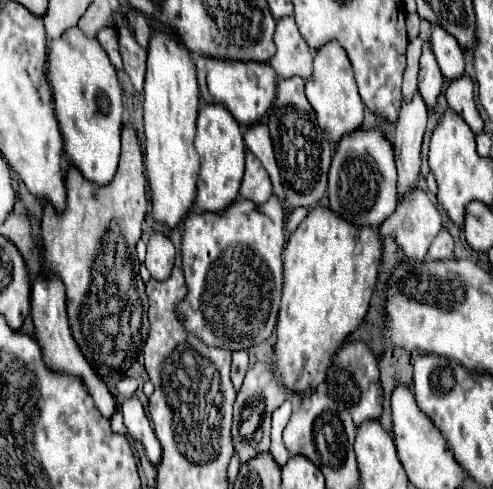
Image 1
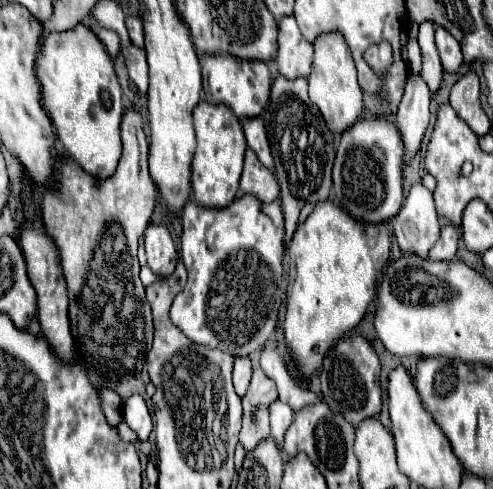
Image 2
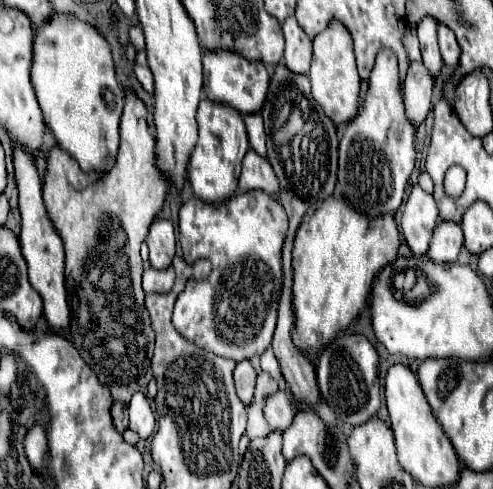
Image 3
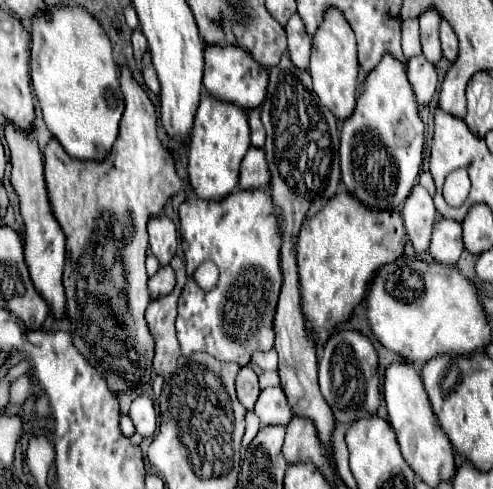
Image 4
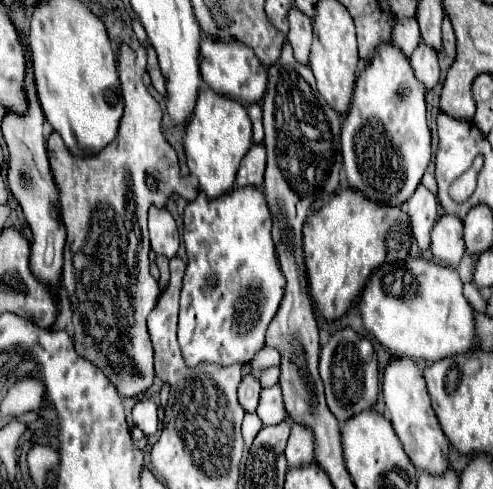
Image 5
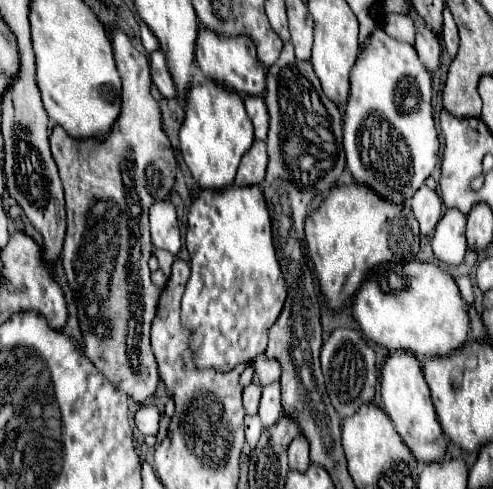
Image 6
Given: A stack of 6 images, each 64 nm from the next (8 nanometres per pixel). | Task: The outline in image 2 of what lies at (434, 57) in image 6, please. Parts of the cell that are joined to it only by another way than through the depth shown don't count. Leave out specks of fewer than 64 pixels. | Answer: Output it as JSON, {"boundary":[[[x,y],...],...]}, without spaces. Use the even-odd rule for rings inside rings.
{"boundary":[[[416,76],[416,80],[408,80],[406,92],[396,112],[396,128],[400,130],[404,142],[404,166],[408,166],[416,156],[416,152],[420,150],[420,142],[430,118],[428,106],[430,106],[430,92],[424,80],[420,80],[420,76]]]}

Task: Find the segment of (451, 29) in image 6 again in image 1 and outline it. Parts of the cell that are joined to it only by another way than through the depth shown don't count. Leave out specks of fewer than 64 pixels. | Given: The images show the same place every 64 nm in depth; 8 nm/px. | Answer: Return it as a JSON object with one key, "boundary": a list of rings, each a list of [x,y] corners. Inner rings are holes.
{"boundary":[[[432,26],[430,44],[442,76],[446,80],[460,78],[464,74],[464,56],[456,38],[450,36],[446,30],[442,30],[440,26]]]}

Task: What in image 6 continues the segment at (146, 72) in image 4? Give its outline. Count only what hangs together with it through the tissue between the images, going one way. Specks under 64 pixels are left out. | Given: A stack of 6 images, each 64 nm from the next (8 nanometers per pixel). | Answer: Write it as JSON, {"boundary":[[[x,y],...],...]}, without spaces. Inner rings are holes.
{"boundary":[[[160,50],[150,52],[150,74],[152,74],[152,82],[162,92],[164,98],[176,98],[174,82],[170,78],[170,72],[166,66],[166,56]]]}

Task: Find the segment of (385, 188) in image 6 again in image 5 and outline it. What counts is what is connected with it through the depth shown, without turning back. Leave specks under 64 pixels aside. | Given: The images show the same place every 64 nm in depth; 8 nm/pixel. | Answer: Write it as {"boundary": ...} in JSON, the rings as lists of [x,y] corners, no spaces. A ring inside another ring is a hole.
{"boundary":[[[394,44],[380,46],[374,60],[358,74],[354,100],[342,124],[340,144],[348,184],[368,200],[402,206],[420,184],[432,160],[424,88],[412,76],[410,60]]]}

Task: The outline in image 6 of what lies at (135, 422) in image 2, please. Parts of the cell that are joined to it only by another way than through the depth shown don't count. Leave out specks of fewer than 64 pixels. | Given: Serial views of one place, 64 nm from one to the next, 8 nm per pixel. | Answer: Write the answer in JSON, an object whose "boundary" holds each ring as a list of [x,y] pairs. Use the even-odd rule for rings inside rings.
{"boundary":[[[142,404],[138,410],[136,410],[136,416],[134,416],[134,422],[136,422],[136,428],[146,436],[146,434],[156,434],[158,432],[158,408],[152,406],[152,404]]]}

